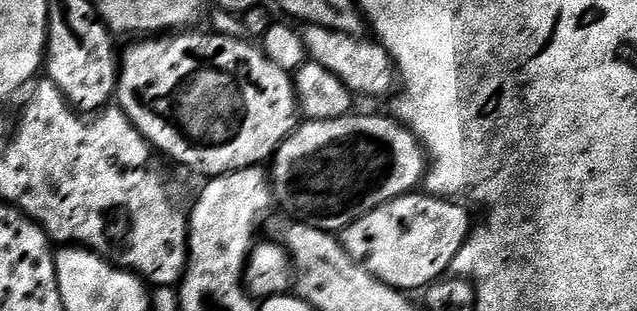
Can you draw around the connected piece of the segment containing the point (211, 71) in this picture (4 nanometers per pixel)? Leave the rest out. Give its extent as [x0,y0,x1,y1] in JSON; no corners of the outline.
[114,29,293,177]

